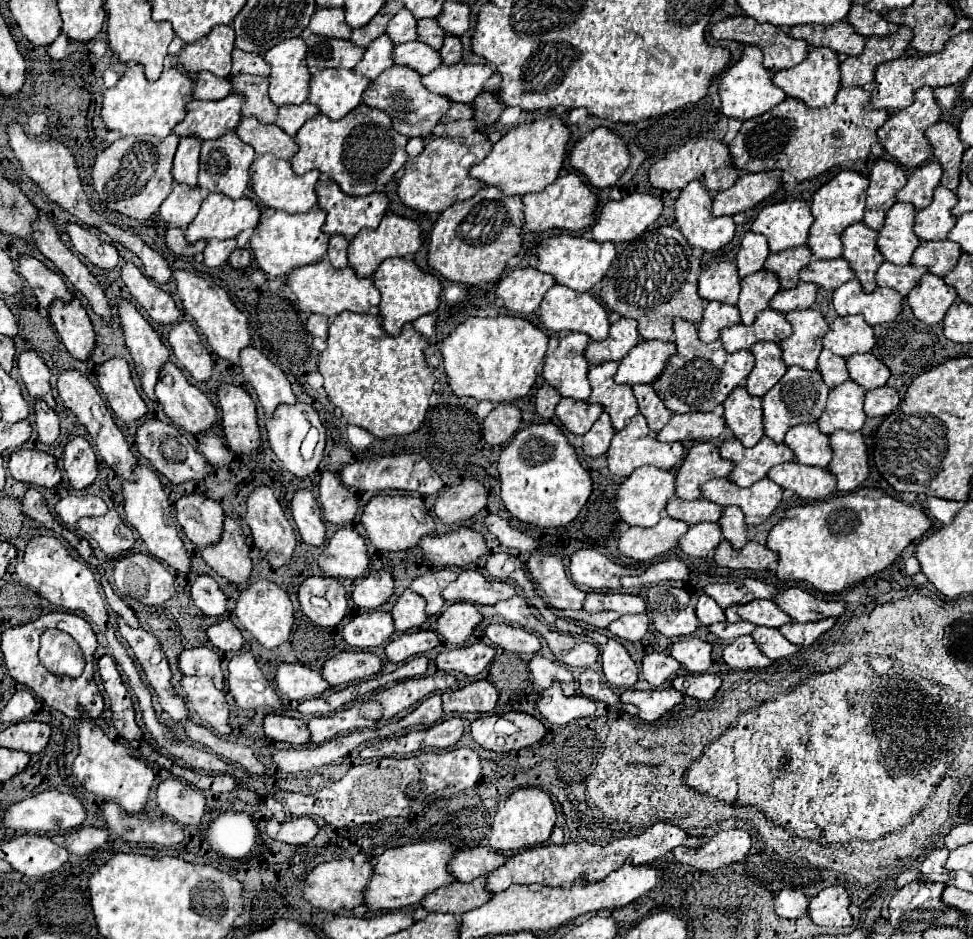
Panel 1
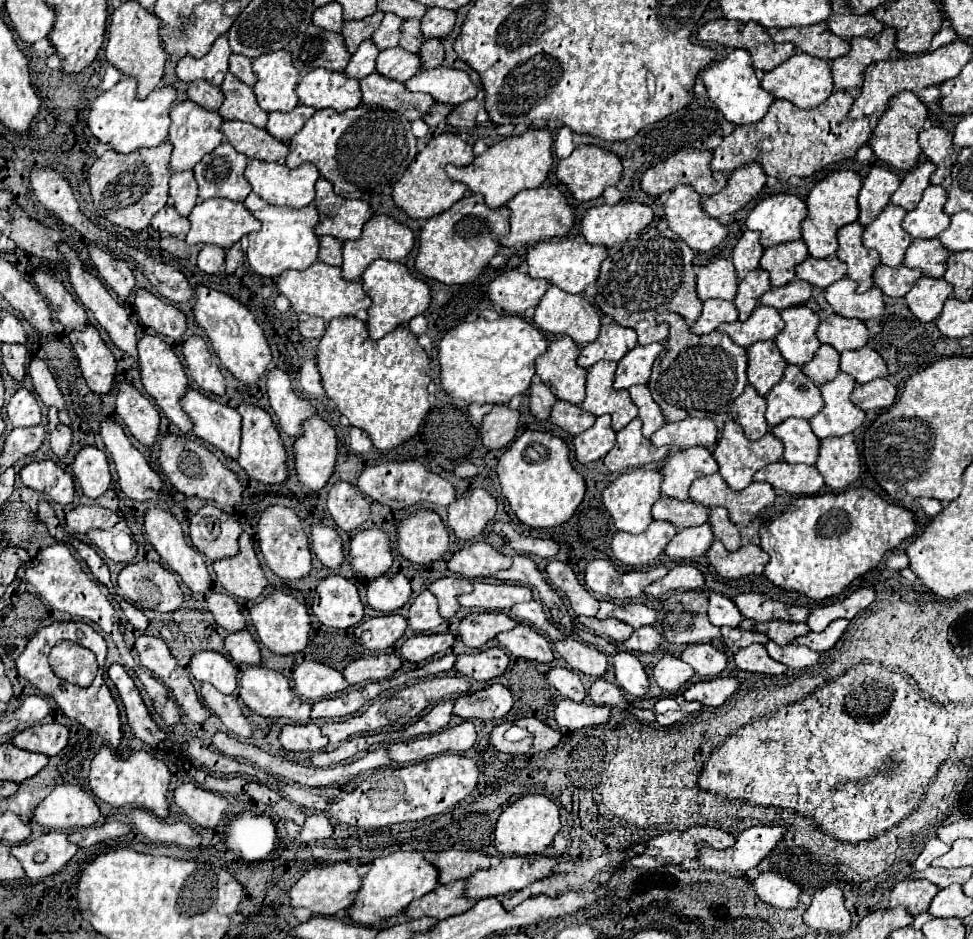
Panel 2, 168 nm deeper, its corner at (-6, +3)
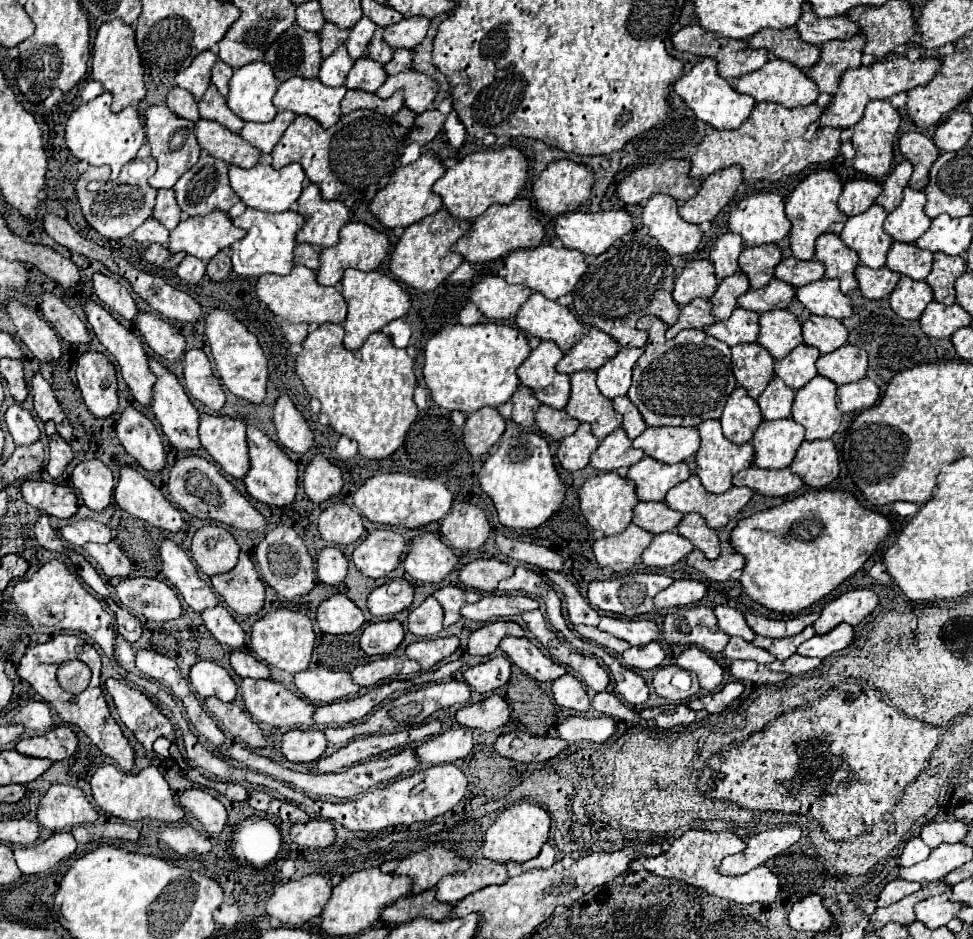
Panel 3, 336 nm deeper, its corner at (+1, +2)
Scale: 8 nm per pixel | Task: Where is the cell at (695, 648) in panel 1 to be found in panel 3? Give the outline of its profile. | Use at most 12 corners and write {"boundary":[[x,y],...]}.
{"boundary":[[696,646],[684,650],[676,664],[694,672],[700,686],[716,690],[722,666]]}

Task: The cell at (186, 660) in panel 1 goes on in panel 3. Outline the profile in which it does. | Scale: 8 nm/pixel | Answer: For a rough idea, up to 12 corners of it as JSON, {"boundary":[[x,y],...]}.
{"boundary":[[196,662],[190,672],[200,698],[236,698],[236,684],[216,662]]}

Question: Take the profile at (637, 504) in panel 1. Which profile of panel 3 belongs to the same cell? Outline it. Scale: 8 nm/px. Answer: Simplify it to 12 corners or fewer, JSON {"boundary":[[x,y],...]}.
{"boundary":[[616,472],[578,490],[586,522],[604,536],[632,522],[634,484]]}

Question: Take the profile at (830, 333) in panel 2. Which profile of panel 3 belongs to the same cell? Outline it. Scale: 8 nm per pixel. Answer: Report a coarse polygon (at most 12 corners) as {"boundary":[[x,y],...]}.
{"boundary":[[810,316],[804,344],[828,354],[846,344],[840,320]]}

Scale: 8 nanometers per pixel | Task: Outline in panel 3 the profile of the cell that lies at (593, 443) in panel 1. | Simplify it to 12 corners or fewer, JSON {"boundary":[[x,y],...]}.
{"boundary":[[580,424],[560,442],[556,458],[564,470],[588,464],[598,440]]}

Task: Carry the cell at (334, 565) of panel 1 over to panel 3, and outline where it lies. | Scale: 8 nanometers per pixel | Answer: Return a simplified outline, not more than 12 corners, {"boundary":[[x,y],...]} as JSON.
{"boundary":[[374,530],[352,562],[368,578],[384,578],[400,564],[406,540]]}

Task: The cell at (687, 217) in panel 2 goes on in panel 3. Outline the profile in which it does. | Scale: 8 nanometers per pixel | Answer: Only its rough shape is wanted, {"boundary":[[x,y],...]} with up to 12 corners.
{"boundary":[[666,194],[648,198],[642,224],[670,256],[692,254],[698,226]]}

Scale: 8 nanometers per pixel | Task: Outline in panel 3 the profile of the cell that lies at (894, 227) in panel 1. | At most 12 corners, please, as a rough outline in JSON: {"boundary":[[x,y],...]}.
{"boundary":[[874,204],[850,216],[840,232],[860,264],[882,268],[892,238]]}

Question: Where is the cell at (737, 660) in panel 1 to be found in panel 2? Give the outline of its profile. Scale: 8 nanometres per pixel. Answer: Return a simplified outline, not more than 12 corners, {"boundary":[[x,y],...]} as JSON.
{"boundary":[[759,643],[739,649],[733,659],[739,669],[779,675],[787,667],[769,659]]}

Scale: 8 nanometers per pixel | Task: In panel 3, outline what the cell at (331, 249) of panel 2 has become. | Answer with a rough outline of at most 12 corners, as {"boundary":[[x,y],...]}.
{"boundary":[[294,246],[294,264],[316,270],[318,246]]}

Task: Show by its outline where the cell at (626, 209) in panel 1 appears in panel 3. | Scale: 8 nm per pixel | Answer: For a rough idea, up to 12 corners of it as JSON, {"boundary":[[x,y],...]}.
{"boundary":[[626,210],[560,214],[554,232],[584,256],[632,230]]}

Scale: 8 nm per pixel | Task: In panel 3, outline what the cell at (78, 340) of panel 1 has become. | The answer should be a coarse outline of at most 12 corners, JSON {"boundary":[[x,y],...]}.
{"boundary":[[100,352],[78,360],[78,388],[96,418],[118,410],[116,372]]}

